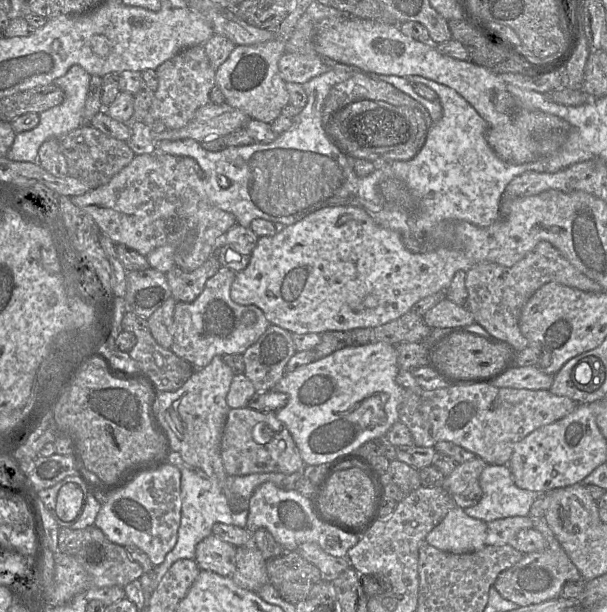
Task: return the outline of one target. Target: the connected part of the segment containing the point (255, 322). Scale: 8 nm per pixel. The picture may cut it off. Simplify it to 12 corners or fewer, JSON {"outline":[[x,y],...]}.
{"outline":[[221,267],[176,302],[170,350],[195,369],[243,355],[271,324]]}

